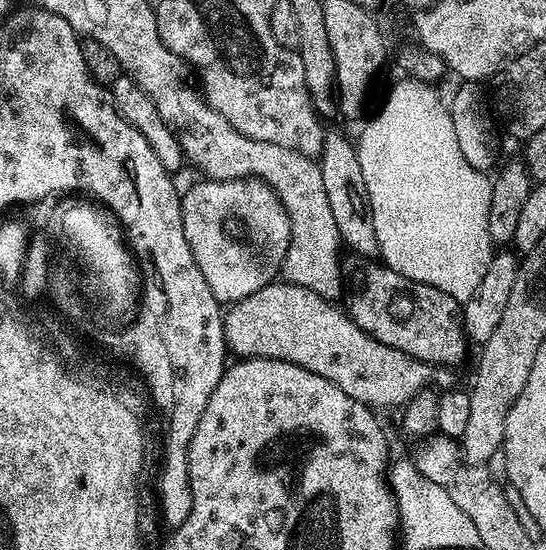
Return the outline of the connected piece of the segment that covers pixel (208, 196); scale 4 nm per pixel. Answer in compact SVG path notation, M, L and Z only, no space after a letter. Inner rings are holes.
M256 177L201 181L181 195L183 233L186 234L194 260L216 300L221 304L235 303L260 289L268 280L266 276L254 276L254 262L249 250L232 240L226 230L228 218L233 215L244 221L258 242L284 244L289 238L288 212L276 192L264 180Z

